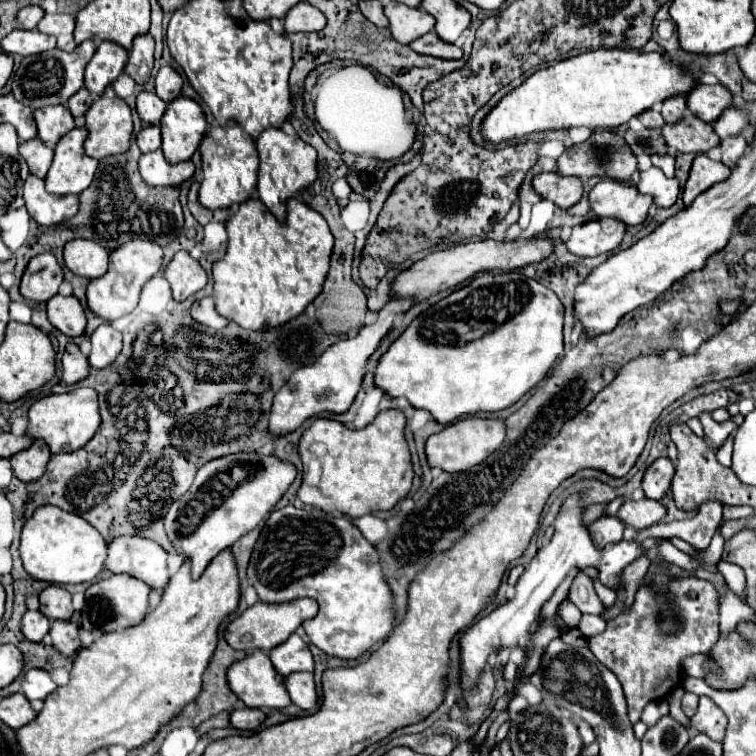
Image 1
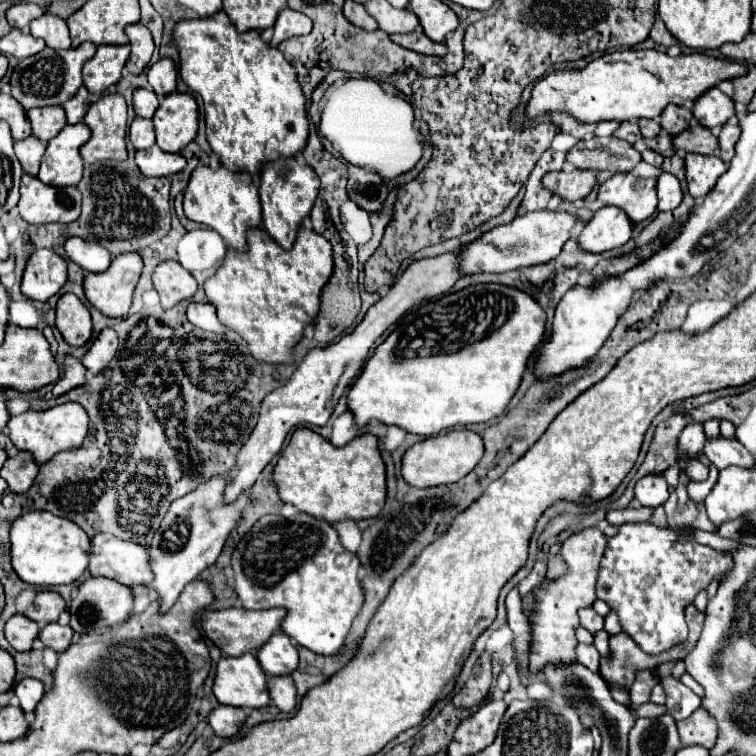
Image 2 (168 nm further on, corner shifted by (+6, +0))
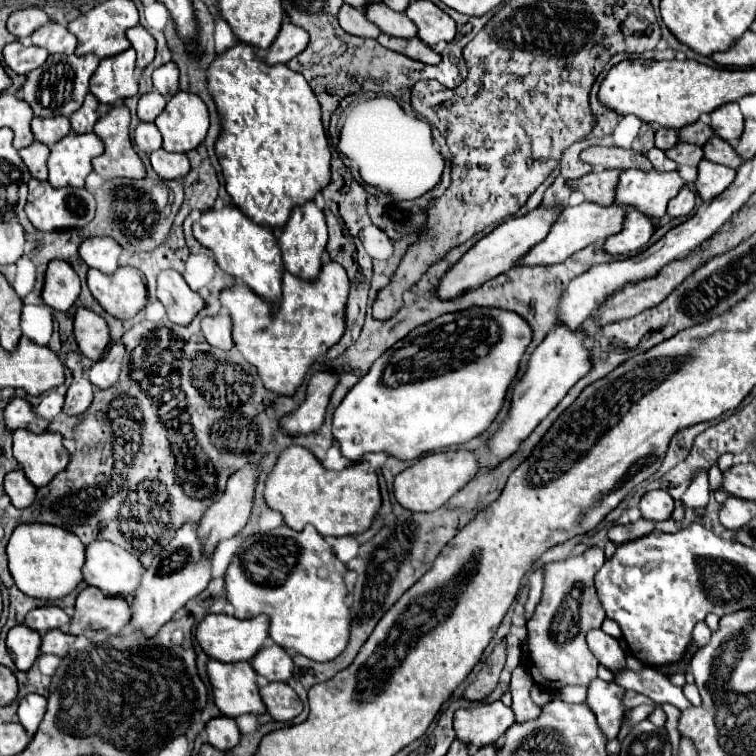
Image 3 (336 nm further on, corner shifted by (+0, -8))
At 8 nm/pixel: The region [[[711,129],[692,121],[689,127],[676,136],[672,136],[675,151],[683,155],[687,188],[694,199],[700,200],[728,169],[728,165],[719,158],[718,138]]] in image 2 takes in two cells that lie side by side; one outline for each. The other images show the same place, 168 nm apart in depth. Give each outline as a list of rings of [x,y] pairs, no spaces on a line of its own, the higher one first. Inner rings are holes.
[[[692,121],[689,127],[676,136],[672,136],[672,145],[681,155],[686,153],[713,155],[718,151],[718,138],[711,129]]]
[[[686,153],[683,154],[687,188],[694,199],[700,200],[717,182],[717,179],[728,169],[728,165],[719,158],[718,153],[713,155]]]

